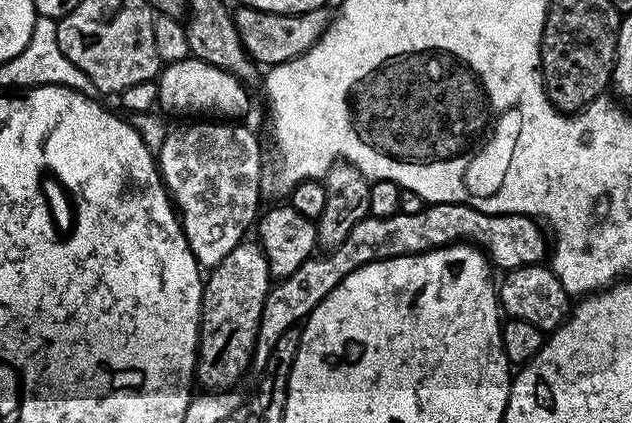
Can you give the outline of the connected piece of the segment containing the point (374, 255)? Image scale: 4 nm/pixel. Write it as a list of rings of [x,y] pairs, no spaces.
[[[433,202],[424,204],[421,212],[398,213],[384,218],[368,216],[351,229],[349,236],[345,236],[337,248],[308,258],[301,268],[297,268],[297,272],[288,278],[278,279],[267,291],[255,341],[254,365],[262,368],[265,360],[269,360],[269,352],[273,352],[273,344],[277,344],[281,332],[298,327],[313,312],[313,308],[317,308],[317,304],[321,304],[321,300],[325,300],[325,296],[329,296],[329,292],[333,292],[333,288],[349,276],[349,272],[357,272],[357,268],[365,264],[406,254],[424,254],[426,250],[442,246],[470,244],[487,255],[488,263],[496,271],[506,272],[522,266],[534,266],[548,257],[549,238],[543,235],[542,229],[544,227],[528,214],[486,214],[456,202]]]

